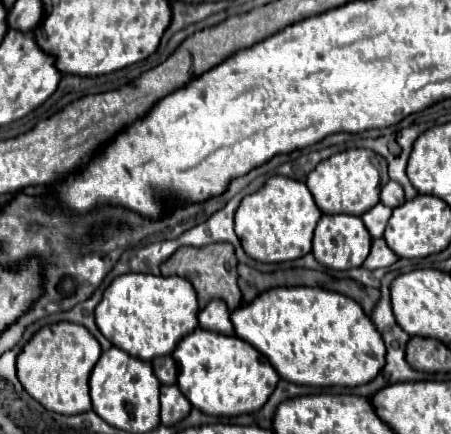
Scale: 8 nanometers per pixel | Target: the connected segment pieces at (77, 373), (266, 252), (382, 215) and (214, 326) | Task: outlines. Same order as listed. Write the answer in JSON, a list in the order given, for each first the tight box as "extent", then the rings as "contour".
[{"extent":[16,322,100,414],"contour":[[[56,322],[40,328],[16,358],[18,380],[24,390],[46,410],[58,414],[82,414],[92,408],[88,378],[100,358],[98,340],[80,324]]]},{"extent":[234,176,322,262],"contour":[[[272,176],[258,192],[240,202],[234,222],[236,234],[248,256],[260,262],[286,262],[310,252],[312,232],[320,216],[322,212],[304,182],[286,176]]]},{"extent":[362,202,392,238],"contour":[[[378,202],[374,208],[370,208],[362,216],[362,222],[364,222],[364,226],[366,226],[366,230],[370,232],[372,238],[380,238],[384,234],[384,228],[388,224],[390,214],[392,214],[392,210],[388,206],[384,206],[382,202]]]},{"extent":[198,300,234,336],"contour":[[[210,300],[208,306],[200,312],[198,320],[200,320],[200,328],[204,330],[214,330],[226,336],[234,334],[234,328],[230,322],[230,310],[222,300]]]}]

